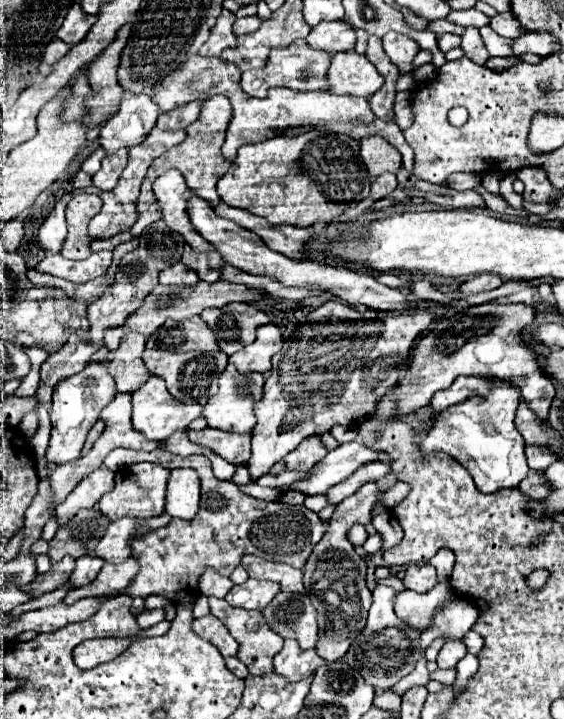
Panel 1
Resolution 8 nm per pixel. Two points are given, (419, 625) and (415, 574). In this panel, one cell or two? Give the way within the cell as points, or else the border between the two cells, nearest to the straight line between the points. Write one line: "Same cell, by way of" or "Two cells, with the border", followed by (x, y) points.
Two cells, with the border (405, 588), (415, 591), (419, 594), (424, 594), (428, 593), (428, 591), (431, 591), (439, 582)

